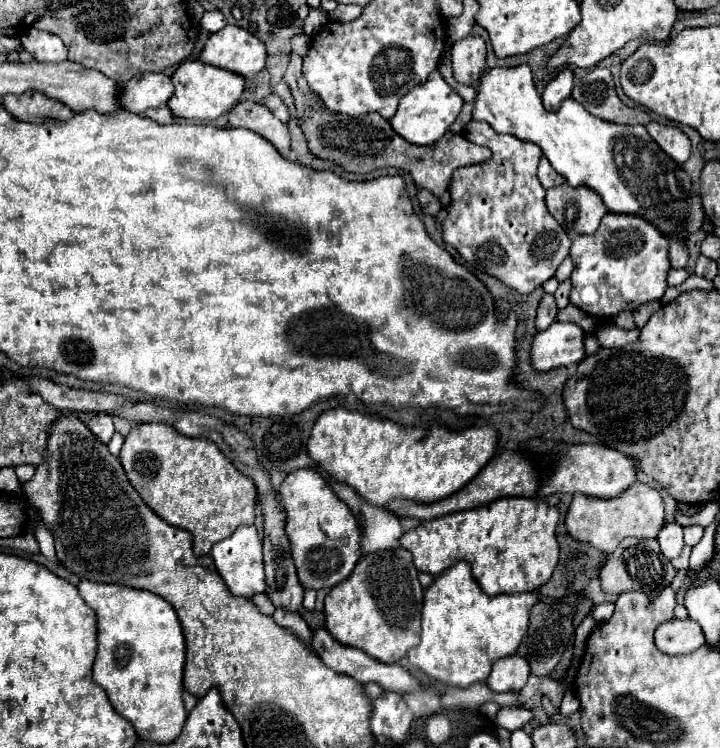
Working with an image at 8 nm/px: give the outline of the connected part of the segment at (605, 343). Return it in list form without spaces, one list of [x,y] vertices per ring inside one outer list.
[[[608,323],[608,325],[600,327],[594,335],[596,335],[600,347],[624,347],[626,343],[636,341],[638,339],[638,333],[640,333],[638,329],[628,331],[628,329],[620,329],[620,327]]]

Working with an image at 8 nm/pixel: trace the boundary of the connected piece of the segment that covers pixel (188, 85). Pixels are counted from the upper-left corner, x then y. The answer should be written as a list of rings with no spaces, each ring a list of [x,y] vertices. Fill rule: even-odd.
[[[202,61],[180,63],[172,75],[172,83],[174,93],[168,99],[168,109],[174,117],[196,121],[210,121],[230,111],[230,107],[234,107],[240,101],[240,95],[244,91],[244,79],[240,75],[214,65],[206,65]]]

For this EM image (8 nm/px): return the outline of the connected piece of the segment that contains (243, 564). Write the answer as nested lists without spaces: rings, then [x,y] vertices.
[[[254,525],[238,527],[230,537],[218,541],[212,547],[212,559],[222,579],[228,583],[228,589],[240,597],[252,597],[258,593],[266,593],[266,577],[264,577],[264,561],[262,561],[262,539]]]

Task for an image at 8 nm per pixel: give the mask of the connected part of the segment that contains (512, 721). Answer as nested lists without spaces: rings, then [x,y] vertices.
[[[512,705],[512,707],[500,707],[500,711],[494,717],[494,723],[502,729],[508,731],[516,731],[516,729],[524,729],[528,723],[532,721],[532,713],[520,705]]]

